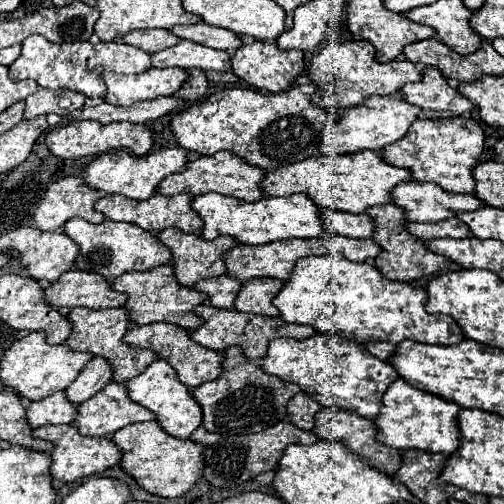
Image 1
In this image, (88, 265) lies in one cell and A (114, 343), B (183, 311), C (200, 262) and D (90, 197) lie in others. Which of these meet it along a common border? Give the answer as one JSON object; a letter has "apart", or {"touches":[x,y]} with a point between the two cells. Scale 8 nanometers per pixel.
{"A":"apart","B":{"touches":[139,270]},"C":{"touches":[164,246]},"D":{"touches":[84,220]}}

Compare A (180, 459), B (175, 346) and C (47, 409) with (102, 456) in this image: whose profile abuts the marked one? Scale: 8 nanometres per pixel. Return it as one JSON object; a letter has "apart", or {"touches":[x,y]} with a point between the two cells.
{"A":{"touches":[117,447]},"B":"apart","C":{"touches":[51,424]}}

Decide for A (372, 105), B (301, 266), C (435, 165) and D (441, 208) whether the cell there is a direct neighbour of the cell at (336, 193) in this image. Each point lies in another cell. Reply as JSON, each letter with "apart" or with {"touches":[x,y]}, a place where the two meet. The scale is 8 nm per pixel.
{"A":{"touches":[350,152]},"B":"apart","C":{"touches":[394,165]},"D":{"touches":[397,185]}}

